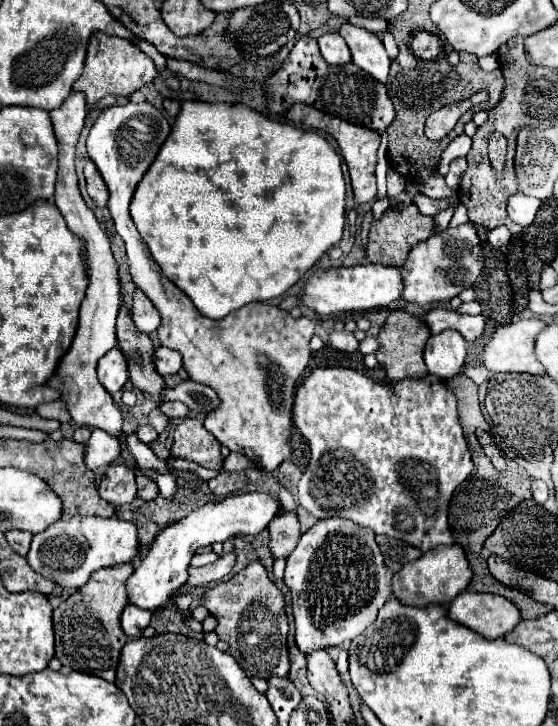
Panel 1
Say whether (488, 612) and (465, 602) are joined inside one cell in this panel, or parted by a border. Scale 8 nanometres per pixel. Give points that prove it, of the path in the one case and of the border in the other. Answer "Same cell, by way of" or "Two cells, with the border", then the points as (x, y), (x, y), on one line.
Same cell, by way of (477, 604)

